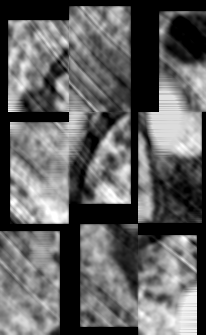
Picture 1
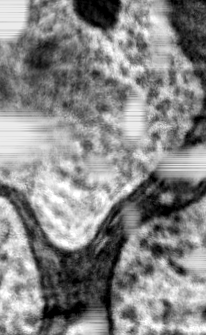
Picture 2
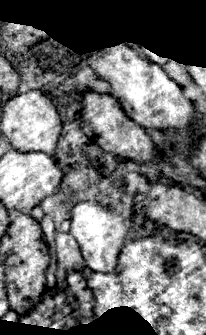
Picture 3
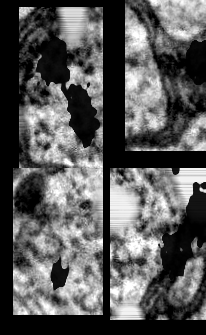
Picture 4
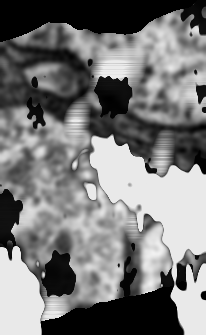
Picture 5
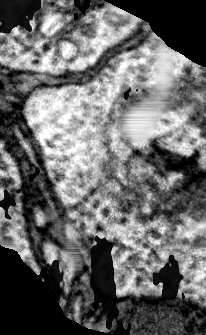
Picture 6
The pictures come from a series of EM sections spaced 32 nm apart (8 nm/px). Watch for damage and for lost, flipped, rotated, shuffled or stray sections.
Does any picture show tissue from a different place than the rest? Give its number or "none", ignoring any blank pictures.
3

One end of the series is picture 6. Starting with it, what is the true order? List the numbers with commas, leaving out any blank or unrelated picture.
6, 1, 2, 4, 5

